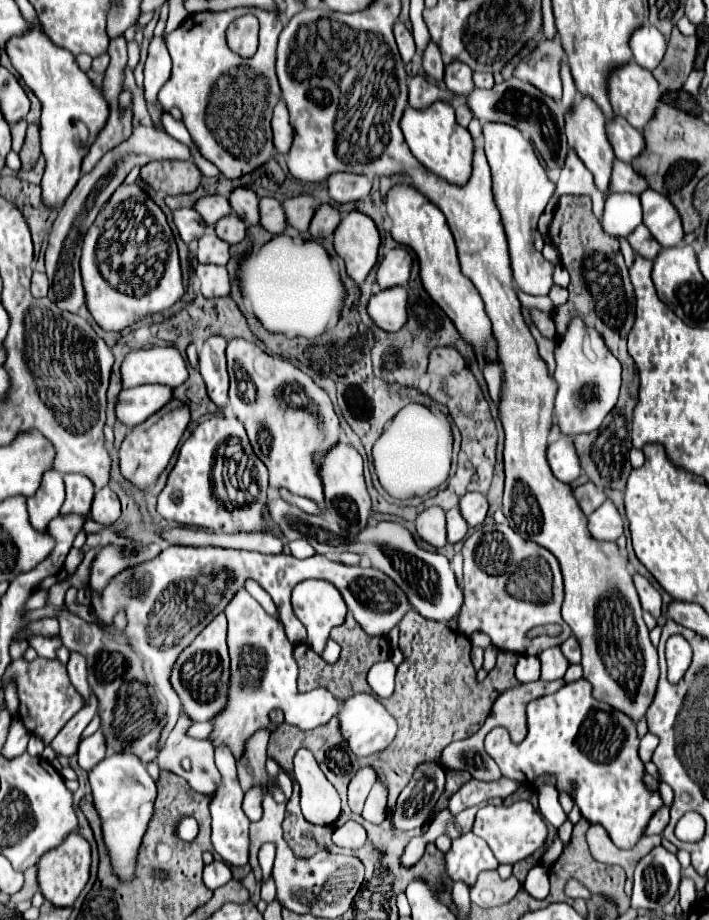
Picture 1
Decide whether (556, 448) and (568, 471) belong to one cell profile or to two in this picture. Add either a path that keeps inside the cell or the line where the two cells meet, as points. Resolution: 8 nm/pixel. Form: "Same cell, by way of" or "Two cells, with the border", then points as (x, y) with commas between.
Same cell, by way of (564, 460)

